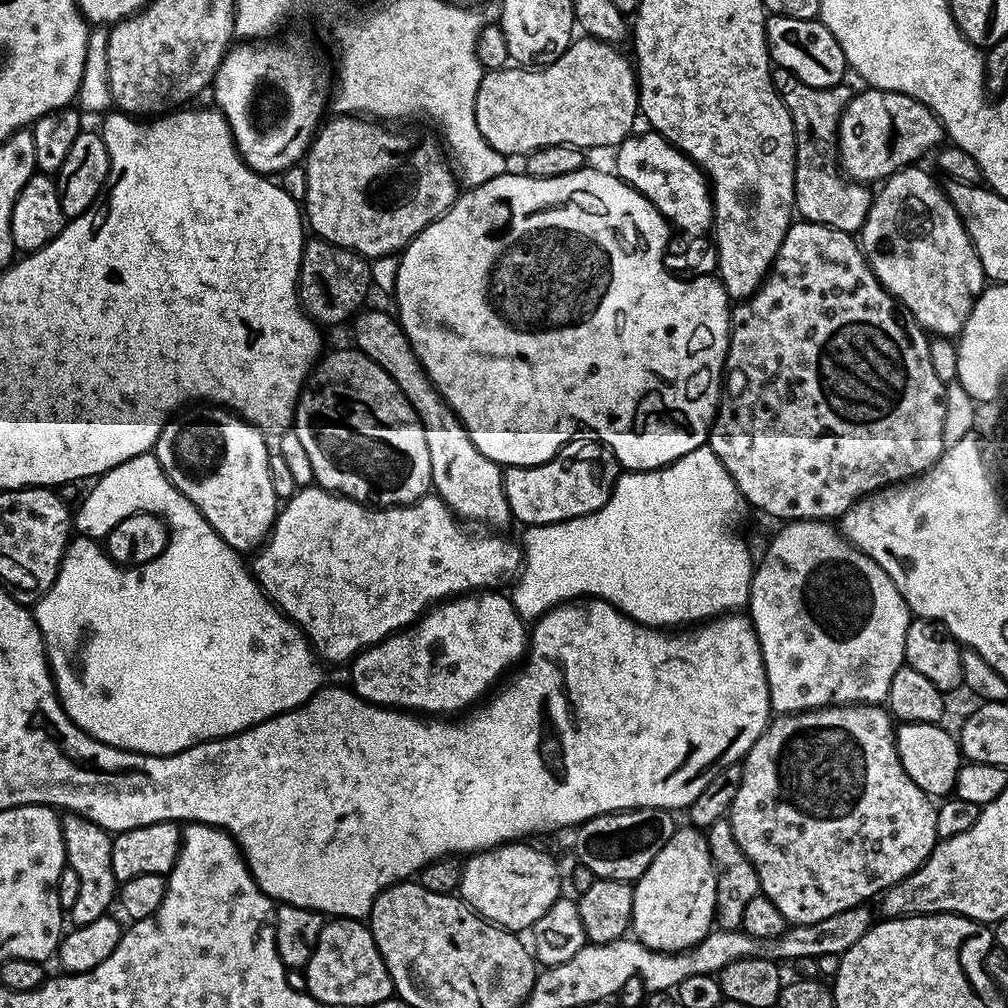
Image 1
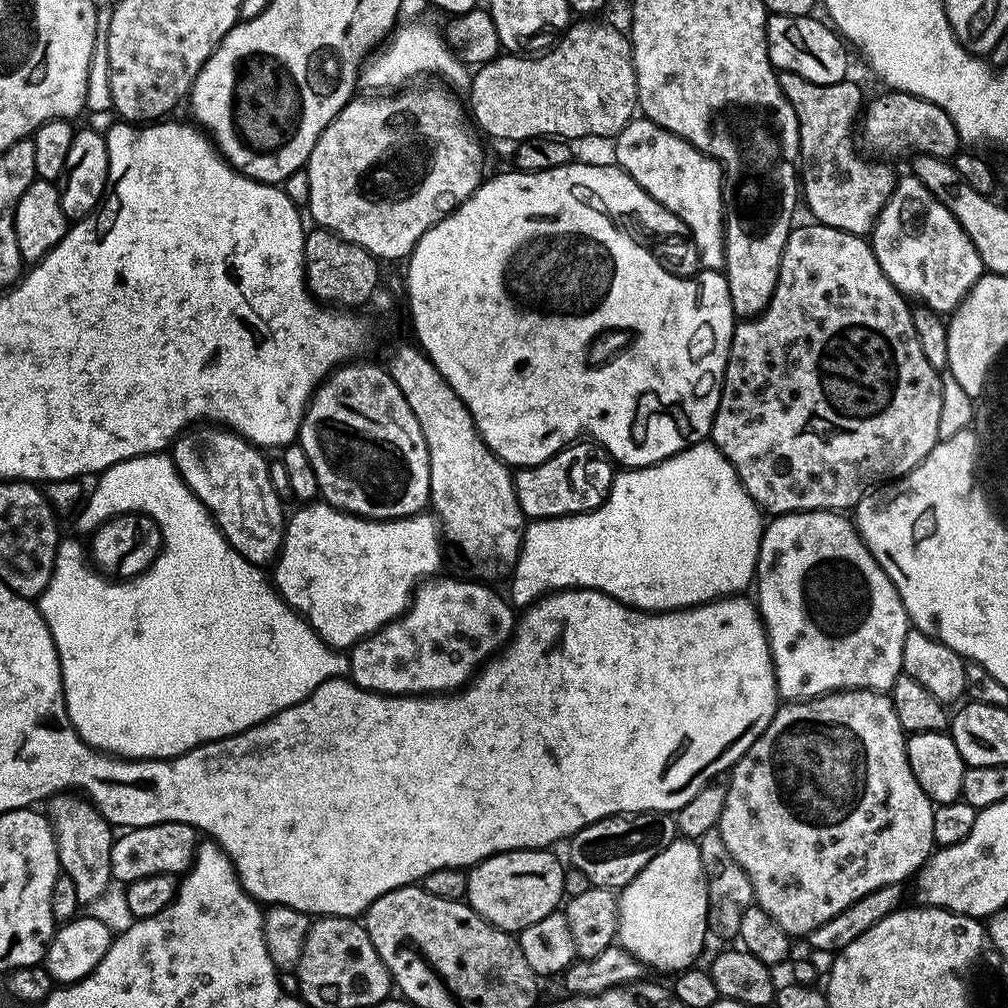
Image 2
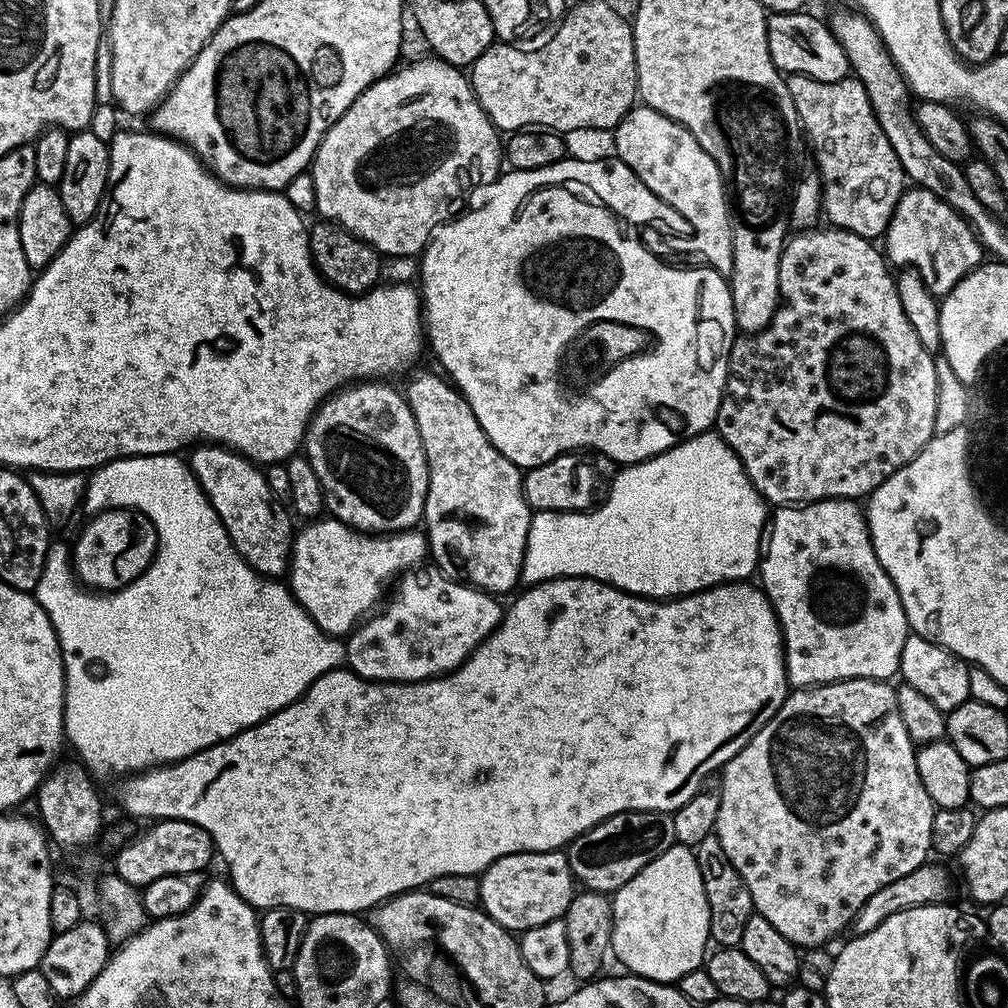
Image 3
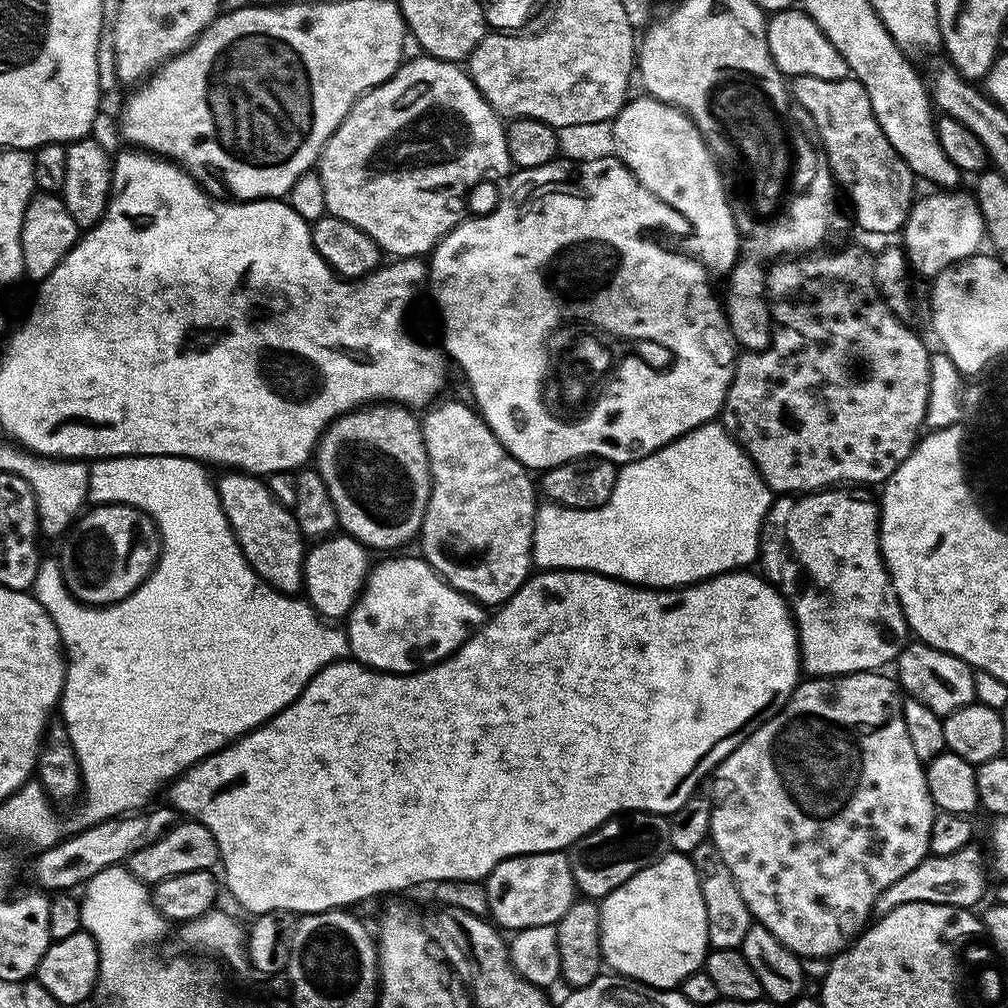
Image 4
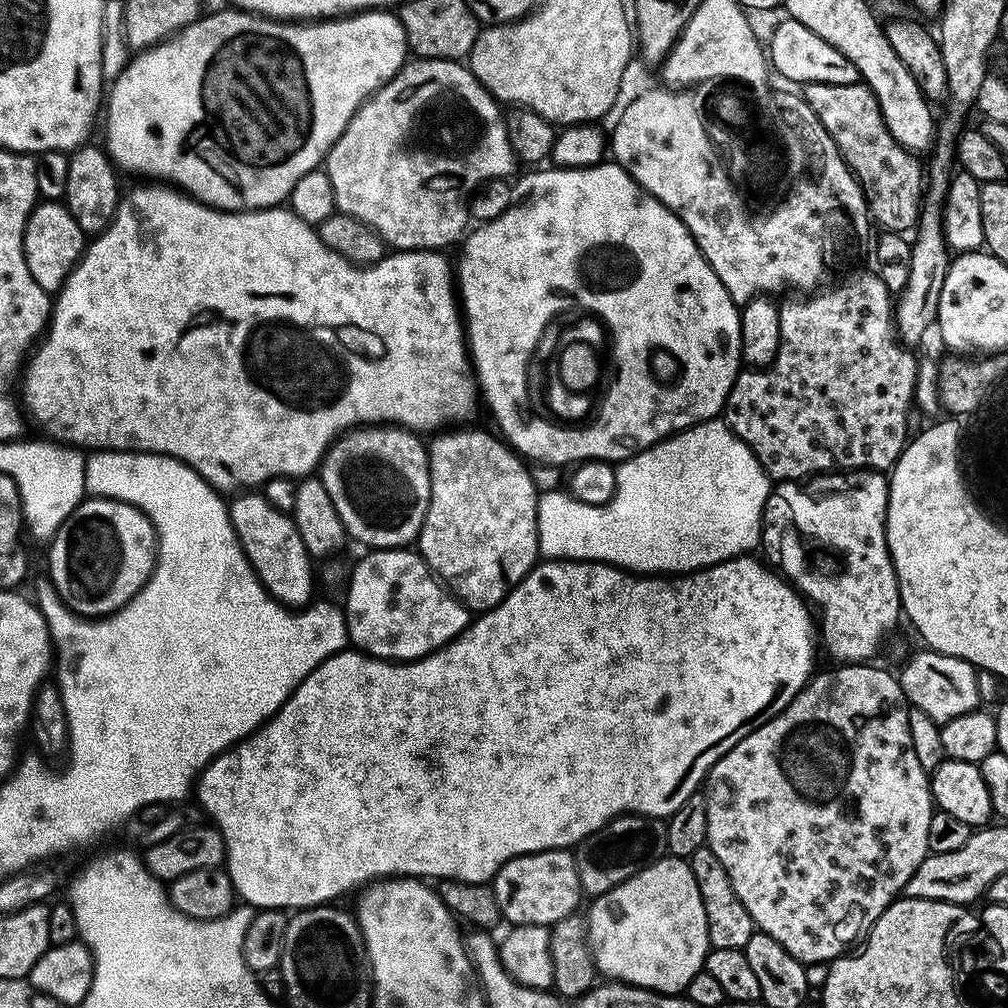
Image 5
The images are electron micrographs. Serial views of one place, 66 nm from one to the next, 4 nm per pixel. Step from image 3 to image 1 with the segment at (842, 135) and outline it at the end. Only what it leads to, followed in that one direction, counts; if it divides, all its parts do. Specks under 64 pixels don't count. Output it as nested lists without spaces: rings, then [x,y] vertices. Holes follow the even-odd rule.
[[[779,66],[772,69],[772,85],[782,98],[790,118],[794,122],[796,131],[796,207],[795,211],[801,217],[815,224],[830,226],[834,230],[842,230],[853,234],[859,233],[870,214],[870,206],[874,199],[874,192],[867,184],[858,184],[855,180],[844,175],[838,163],[838,149],[836,146],[836,131],[840,125],[842,114],[846,106],[852,101],[853,89],[847,88],[847,83],[841,82],[829,88],[815,88],[806,86],[793,72]]]

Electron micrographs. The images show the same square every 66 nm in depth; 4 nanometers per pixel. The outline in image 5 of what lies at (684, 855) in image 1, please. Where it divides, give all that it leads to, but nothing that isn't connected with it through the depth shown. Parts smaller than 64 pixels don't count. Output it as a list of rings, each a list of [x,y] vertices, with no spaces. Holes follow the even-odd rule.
[[[671,854],[661,856],[589,904],[592,905],[586,911],[588,941],[601,977],[651,992],[680,994],[687,989],[694,974],[704,971],[704,960],[710,951],[706,906],[702,906],[702,894],[698,894],[698,882],[694,882],[692,866],[687,859]]]

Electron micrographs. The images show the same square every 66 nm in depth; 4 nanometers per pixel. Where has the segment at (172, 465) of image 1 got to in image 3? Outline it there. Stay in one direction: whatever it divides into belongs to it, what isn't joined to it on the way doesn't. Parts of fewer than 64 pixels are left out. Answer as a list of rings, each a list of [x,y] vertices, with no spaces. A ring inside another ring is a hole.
[[[204,442],[193,447],[191,452],[192,473],[214,506],[234,550],[238,550],[240,557],[255,572],[268,578],[283,577],[292,559],[293,517],[270,490],[267,475],[253,461],[219,444]]]

